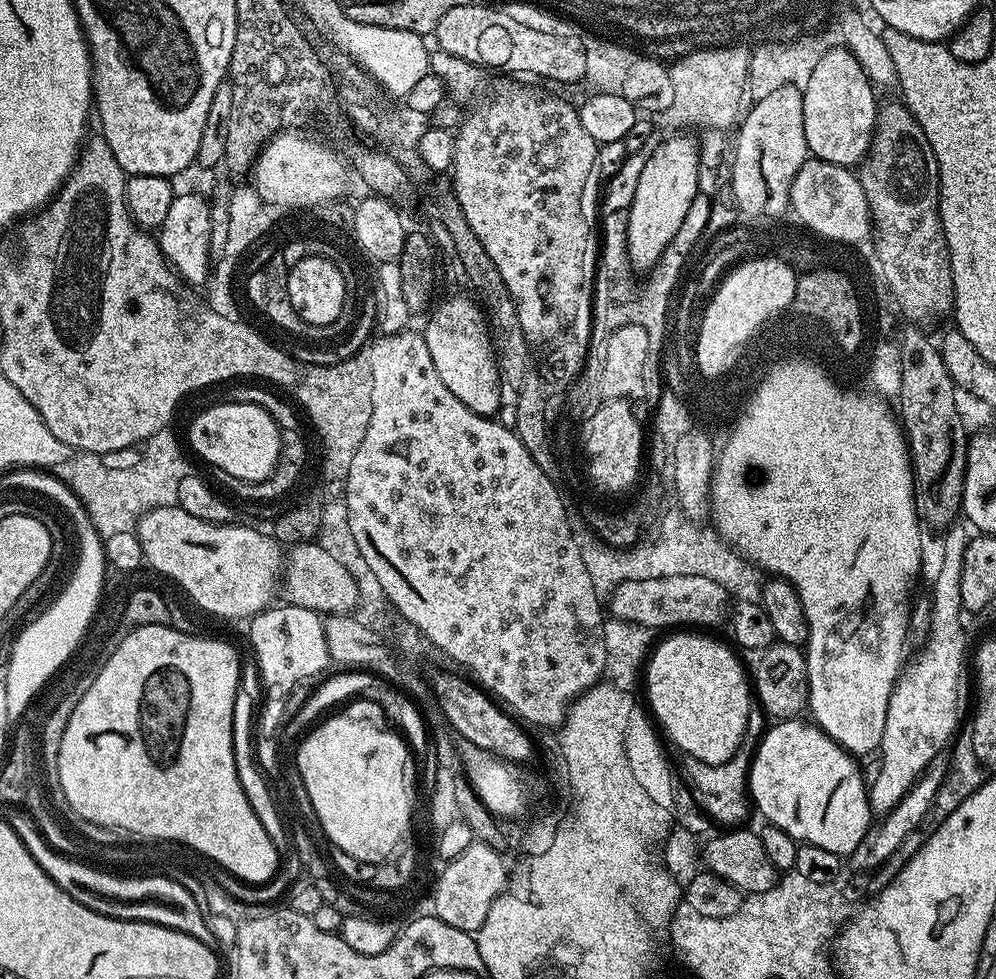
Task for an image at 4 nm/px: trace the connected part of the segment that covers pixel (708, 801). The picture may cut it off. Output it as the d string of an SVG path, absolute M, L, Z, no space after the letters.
M752 707L748 715L748 725L744 731L742 742L738 750L729 760L721 764L707 764L701 760L696 760L693 756L681 755L680 772L684 784L687 785L692 796L696 799L705 815L711 817L720 826L740 826L750 812L750 789L748 787L748 773L752 766L752 758L756 751L756 745L760 742L760 737L766 731L766 716L759 707Z

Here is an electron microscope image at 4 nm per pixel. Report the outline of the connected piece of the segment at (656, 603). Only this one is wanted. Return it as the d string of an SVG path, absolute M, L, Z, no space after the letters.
M696 574L649 578L646 581L622 581L613 587L607 597L606 608L618 620L641 624L653 630L659 630L659 628L676 630L681 626L716 624L723 616L725 619L730 608L728 591L725 585Z

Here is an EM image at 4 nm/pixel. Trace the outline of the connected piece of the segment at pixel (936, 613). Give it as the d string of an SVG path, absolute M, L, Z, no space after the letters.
M957 520L955 523L948 526L944 535L946 536L942 546L942 560L934 580L934 590L932 592L932 614L930 618L934 623L936 623L936 625L934 625L932 628L932 634L926 644L926 648L923 654L919 656L918 662L914 666L907 665L901 671L895 686L892 688L890 702L887 704L886 726L884 727L883 740L880 743L880 747L878 749L878 756L881 756L882 764L880 766L876 780L873 783L871 781L868 786L868 805L871 808L872 816L878 820L883 820L885 817L887 817L887 815L889 815L889 813L891 813L894 808L896 808L896 806L898 806L899 802L901 802L903 797L905 797L909 789L911 789L914 783L921 777L921 774L927 769L930 760L932 760L932 758L934 758L934 756L937 754L943 753L945 751L946 747L944 746L951 740L958 724L958 692L960 690L960 676L964 668L964 658L966 656L966 634L962 626L962 616L964 617L964 609L961 600L961 572L963 571L964 552L972 534L970 531L969 523L967 521Z

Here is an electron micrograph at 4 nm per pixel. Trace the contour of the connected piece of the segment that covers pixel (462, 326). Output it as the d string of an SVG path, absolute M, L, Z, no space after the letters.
M454 296L440 304L438 302L429 313L431 316L422 335L438 376L454 394L454 398L458 398L458 402L462 402L462 406L466 406L474 414L492 418L500 411L500 394L504 391L504 384L500 378L483 309L473 300Z

